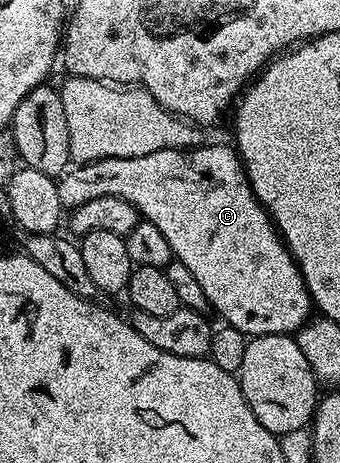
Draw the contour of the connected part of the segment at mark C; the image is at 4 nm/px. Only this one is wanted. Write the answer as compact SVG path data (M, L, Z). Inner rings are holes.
M205 143L184 151L164 149L131 159L108 157L102 161L78 164L57 181L57 190L62 206L69 211L99 195L127 199L127 203L134 205L144 220L159 227L167 243L171 243L174 258L181 261L183 267L189 268L191 275L195 275L199 287L203 287L203 295L207 295L210 310L214 314L217 312L224 324L238 329L240 333L249 337L262 337L268 333L293 335L314 312L313 299L297 260L289 253L277 226L249 186L245 167L232 144Z

